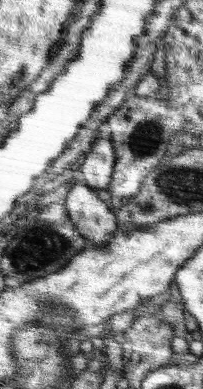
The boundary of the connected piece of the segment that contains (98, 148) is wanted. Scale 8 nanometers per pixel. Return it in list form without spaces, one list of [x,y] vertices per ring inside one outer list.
[[[108,138],[97,139],[93,144],[79,170],[83,172],[88,187],[96,191],[107,190],[111,184],[116,159],[113,147]]]

